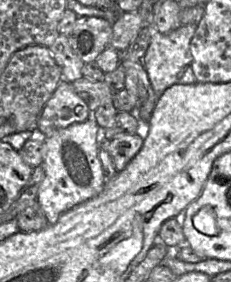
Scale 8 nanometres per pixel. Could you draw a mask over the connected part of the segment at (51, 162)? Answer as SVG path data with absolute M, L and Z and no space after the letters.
M94 111L84 122L74 123L45 137L43 144L44 179L42 180L37 201L50 224L73 207L99 195L106 186L102 164L98 154L98 127Z

